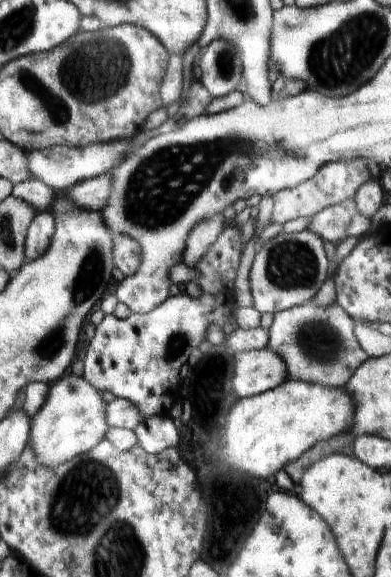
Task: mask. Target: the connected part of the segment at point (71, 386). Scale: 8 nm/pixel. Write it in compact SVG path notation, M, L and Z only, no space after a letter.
M70 373L68 377L56 381L46 405L34 415L30 445L42 465L56 469L74 457L92 453L92 449L104 441L108 429L112 427L108 427L106 421L106 401L102 399L102 393L88 383L88 379Z

